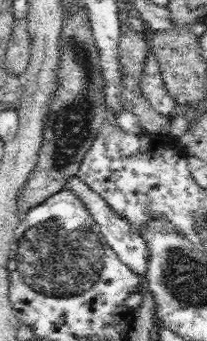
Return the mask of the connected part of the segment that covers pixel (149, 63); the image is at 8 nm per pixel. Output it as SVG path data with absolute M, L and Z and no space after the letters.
M153 53L148 55L145 60L139 86L145 98L160 115L168 116L175 110L177 103L165 88L159 63Z

